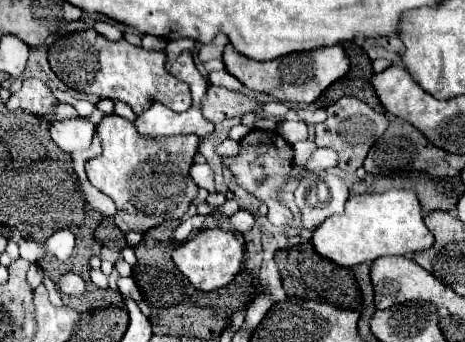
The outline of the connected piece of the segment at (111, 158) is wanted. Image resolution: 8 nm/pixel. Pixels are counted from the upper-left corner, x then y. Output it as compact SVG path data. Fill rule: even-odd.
M106 115L96 125L96 135L100 137L102 153L88 159L84 169L90 183L116 203L118 211L114 215L114 223L122 233L144 233L150 227L164 223L164 219L180 219L188 211L190 203L198 195L198 187L188 175L200 143L196 135L174 135L160 139L146 137L136 131L132 121L118 115ZM160 151L166 153L168 163L158 161Z

